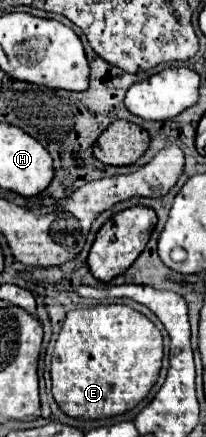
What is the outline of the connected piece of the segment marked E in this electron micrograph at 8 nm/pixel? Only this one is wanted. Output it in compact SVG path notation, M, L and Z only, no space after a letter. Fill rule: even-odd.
M96 305L70 311L56 339L50 375L52 395L70 417L100 419L124 413L142 401L162 367L162 333L130 305Z

